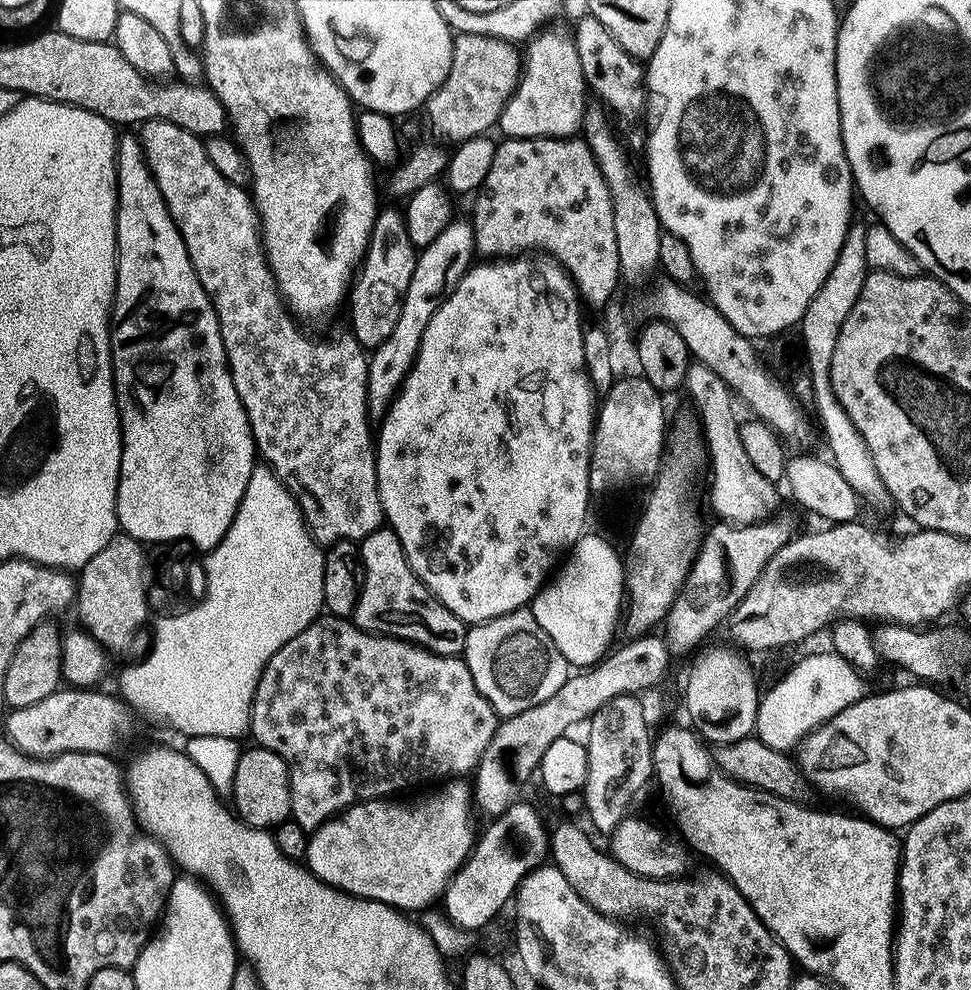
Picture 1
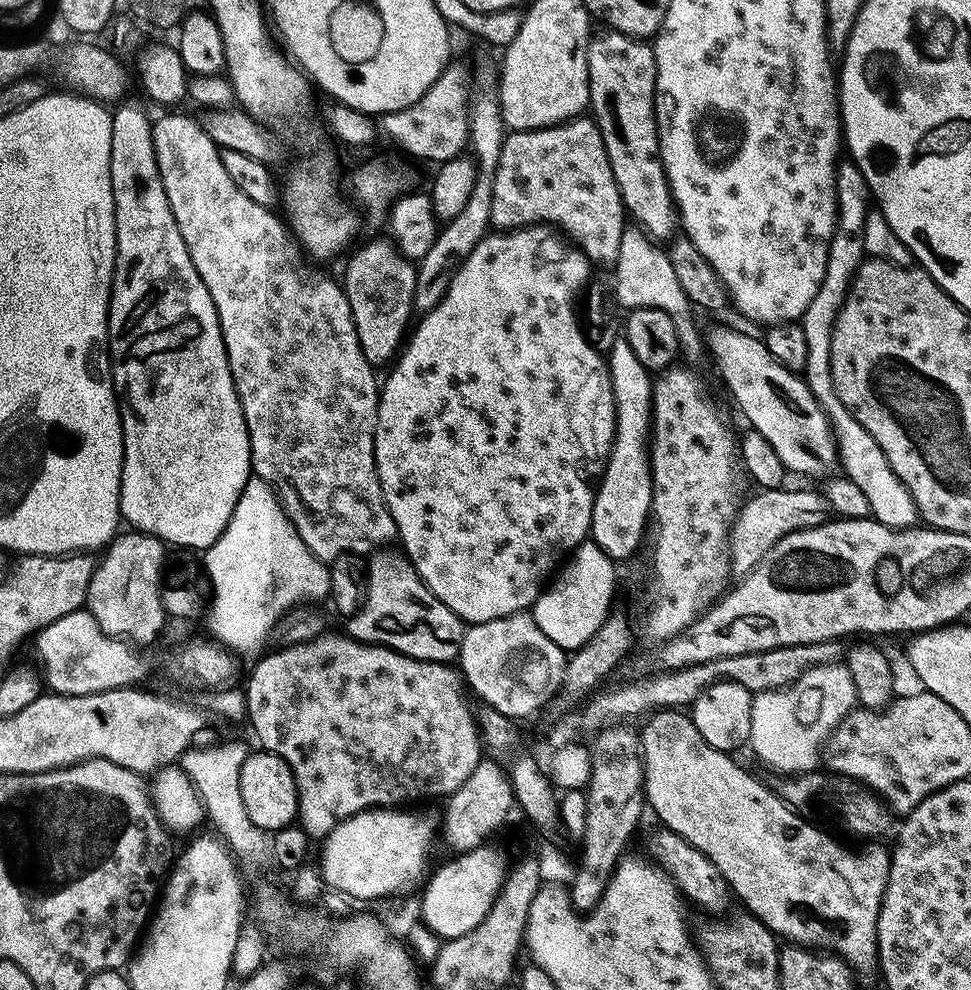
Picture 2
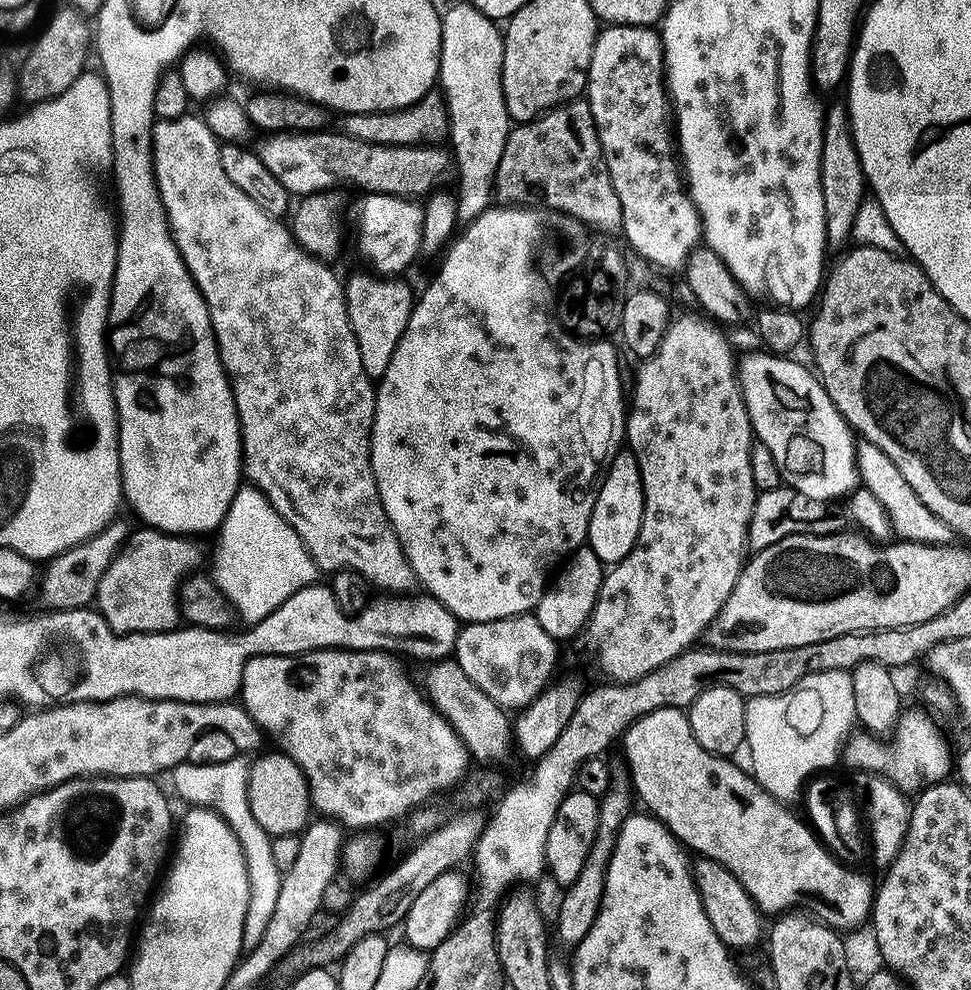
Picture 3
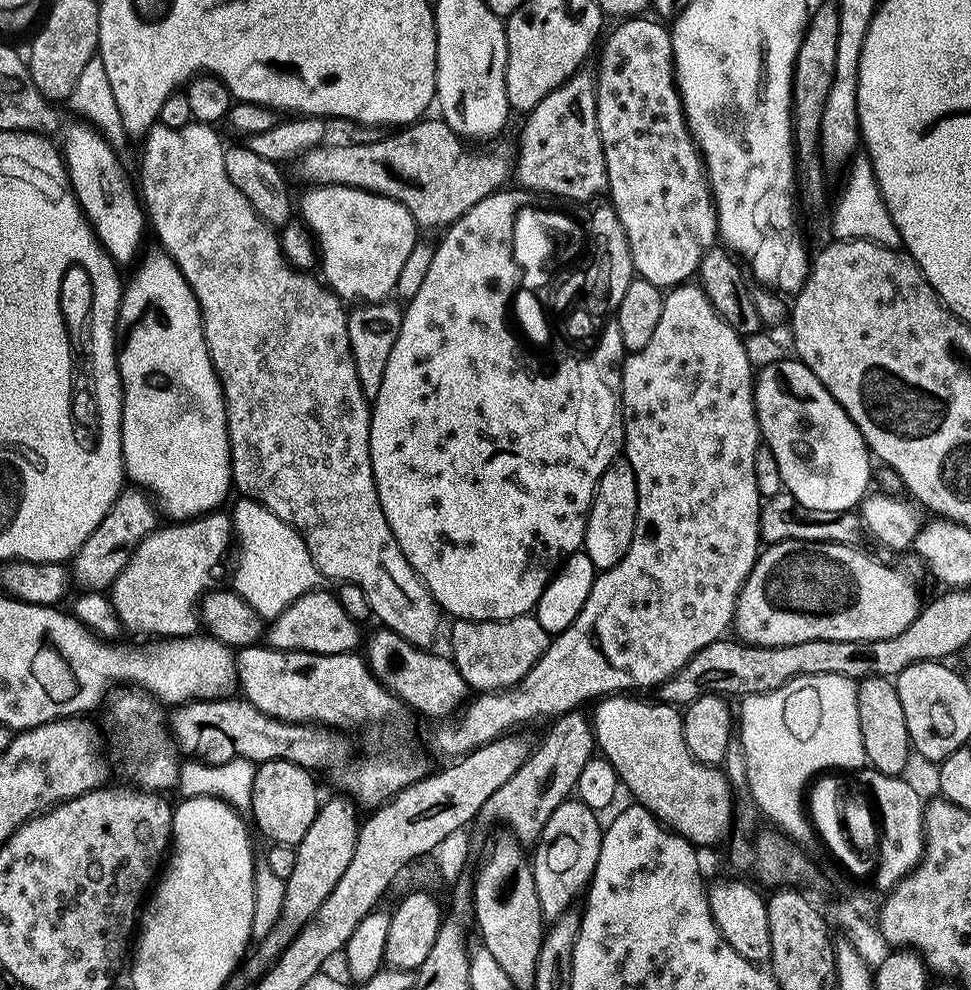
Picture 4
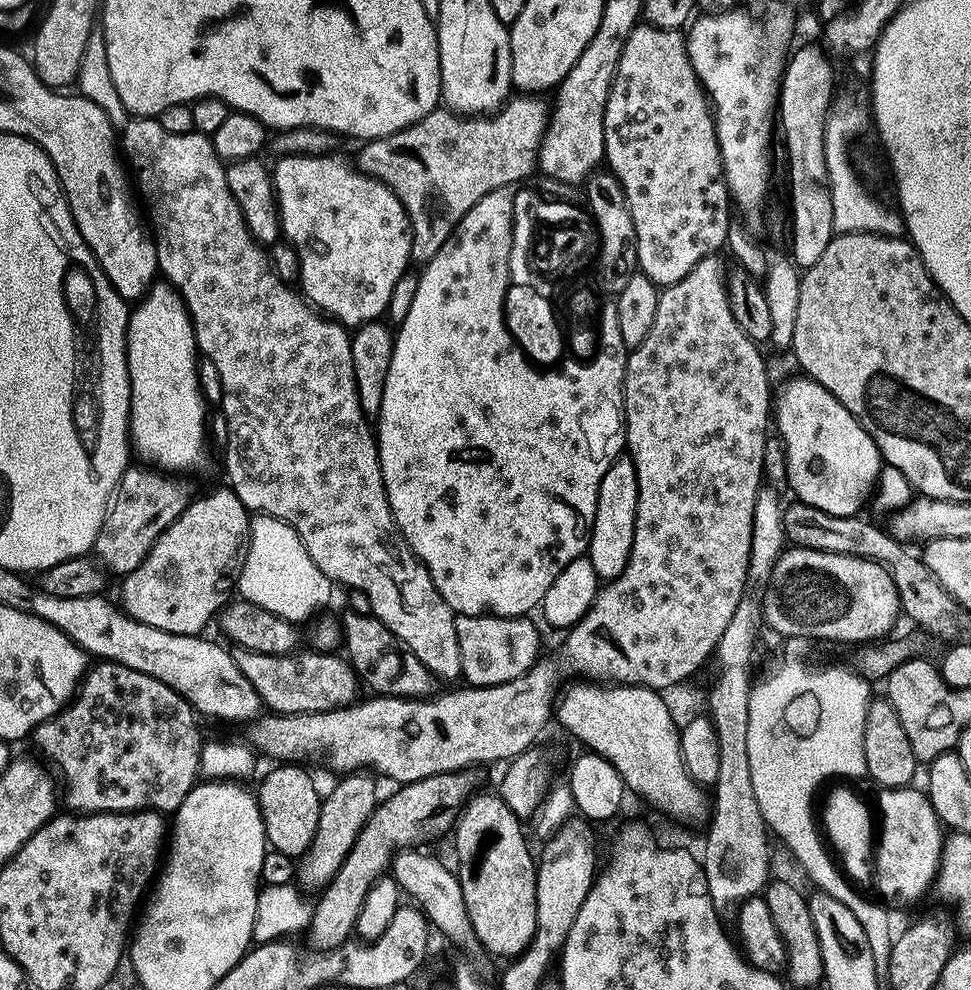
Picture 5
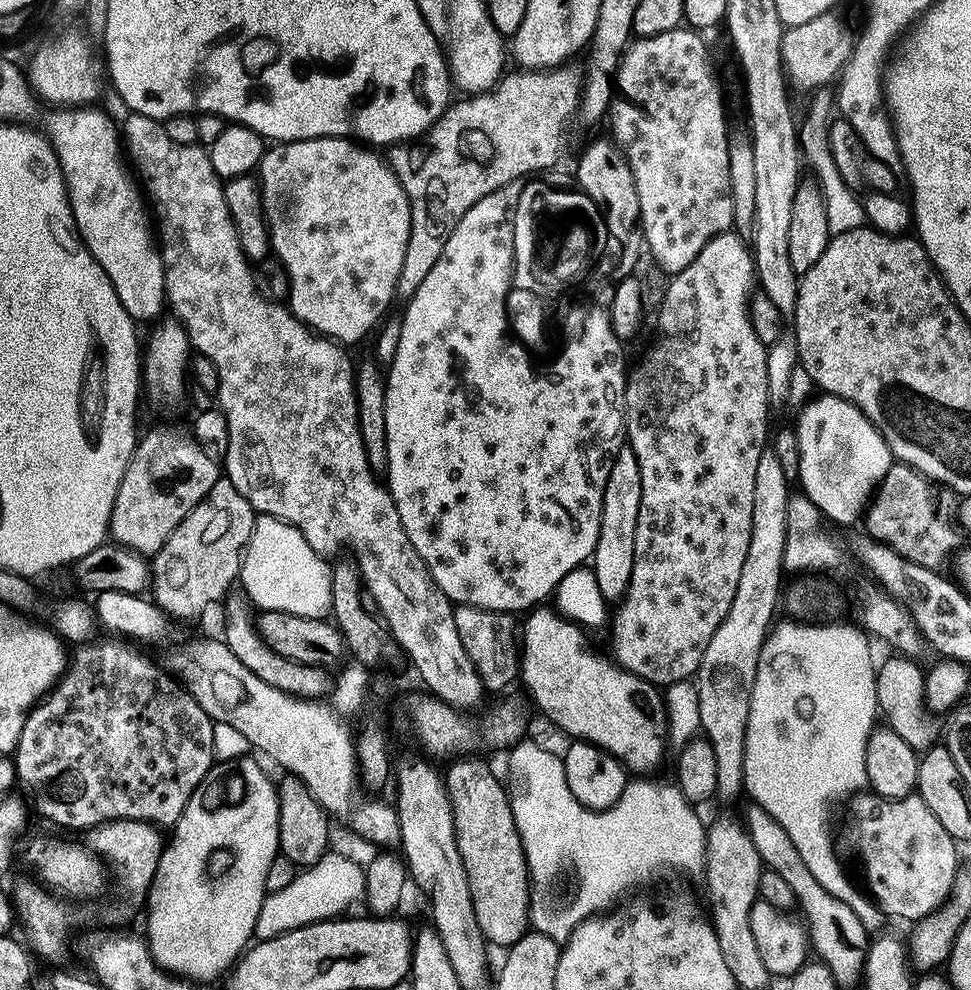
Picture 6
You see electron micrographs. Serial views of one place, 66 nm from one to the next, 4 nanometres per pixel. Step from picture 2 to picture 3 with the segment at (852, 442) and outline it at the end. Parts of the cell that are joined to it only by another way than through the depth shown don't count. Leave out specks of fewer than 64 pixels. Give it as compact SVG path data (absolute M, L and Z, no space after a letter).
M861 439L856 448L856 467L861 485L870 490L888 512L893 535L897 539L915 544L948 544L953 541L952 528L926 507L918 498L918 494L911 489L910 482L899 473L898 466L895 466L893 460L879 450L878 446L874 446L866 439Z

